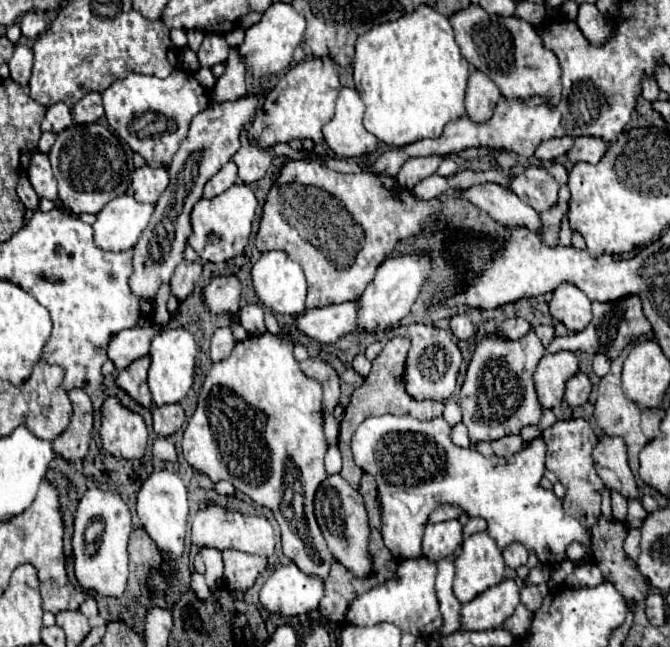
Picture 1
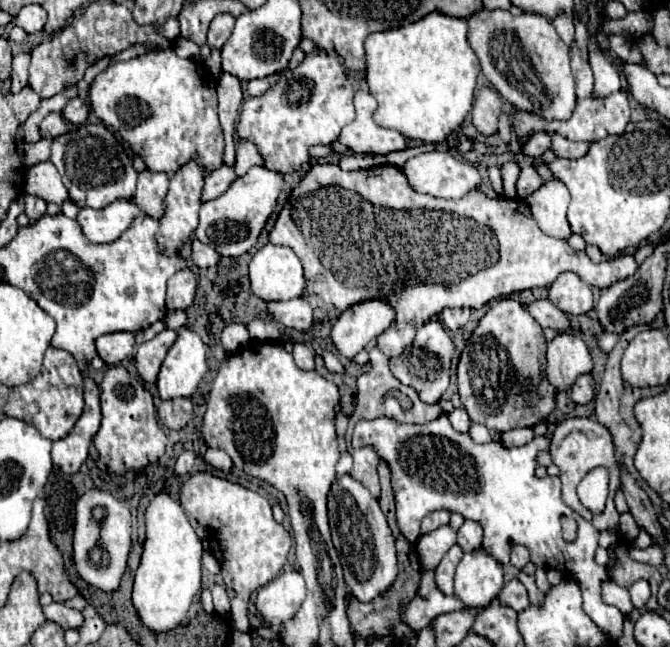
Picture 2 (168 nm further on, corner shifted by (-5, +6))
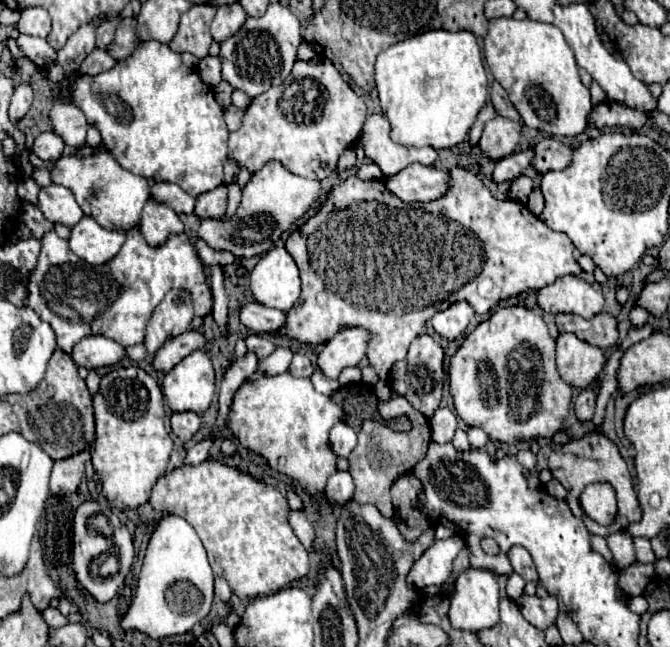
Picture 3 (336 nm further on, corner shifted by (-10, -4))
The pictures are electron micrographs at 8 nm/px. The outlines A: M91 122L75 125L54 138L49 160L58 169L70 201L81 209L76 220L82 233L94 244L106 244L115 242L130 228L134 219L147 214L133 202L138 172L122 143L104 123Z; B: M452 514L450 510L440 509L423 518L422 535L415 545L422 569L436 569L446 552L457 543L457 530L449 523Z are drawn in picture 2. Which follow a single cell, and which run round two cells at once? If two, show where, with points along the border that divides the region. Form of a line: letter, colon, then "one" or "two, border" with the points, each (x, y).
A: two, border (132, 199), (119, 197), (101, 209), (94, 209), (92, 207), (80, 208)
B: two, border (449, 523), (439, 525), (422, 534)

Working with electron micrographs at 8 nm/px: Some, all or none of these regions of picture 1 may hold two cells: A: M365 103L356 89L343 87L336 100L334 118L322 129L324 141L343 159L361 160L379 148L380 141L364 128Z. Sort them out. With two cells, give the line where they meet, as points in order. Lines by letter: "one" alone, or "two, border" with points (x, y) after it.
A: one

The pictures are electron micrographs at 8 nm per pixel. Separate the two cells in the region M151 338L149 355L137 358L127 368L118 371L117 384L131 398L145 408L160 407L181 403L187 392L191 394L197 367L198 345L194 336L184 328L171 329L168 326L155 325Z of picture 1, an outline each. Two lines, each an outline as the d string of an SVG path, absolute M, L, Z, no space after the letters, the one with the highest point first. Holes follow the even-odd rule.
M155 325L155 333L151 338L149 355L151 358L148 371L148 387L152 394L153 406L181 403L187 392L191 394L197 367L198 345L194 336L184 328L171 329L168 326Z
M150 355L137 358L127 368L118 371L116 378L121 389L125 390L138 404L148 409L153 406L152 394L148 387L150 363Z

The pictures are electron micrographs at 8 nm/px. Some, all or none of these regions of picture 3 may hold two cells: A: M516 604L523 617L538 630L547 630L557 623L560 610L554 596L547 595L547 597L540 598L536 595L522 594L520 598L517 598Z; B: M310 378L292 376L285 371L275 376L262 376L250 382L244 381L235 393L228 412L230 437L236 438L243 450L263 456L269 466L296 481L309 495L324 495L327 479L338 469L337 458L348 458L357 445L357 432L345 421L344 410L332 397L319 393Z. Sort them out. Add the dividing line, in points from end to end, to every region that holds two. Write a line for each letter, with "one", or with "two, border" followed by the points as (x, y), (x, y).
A: one
B: two, border (344, 419), (338, 421), (328, 431), (328, 445), (336, 458)

